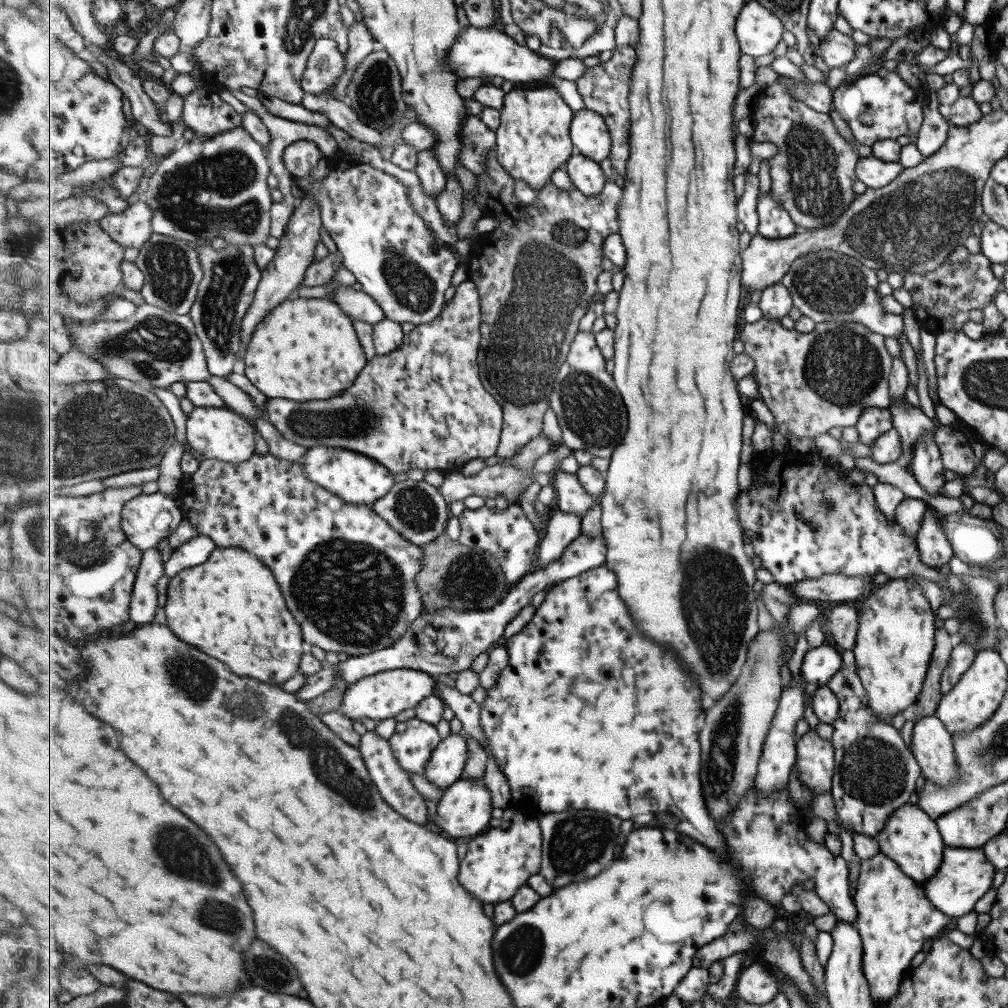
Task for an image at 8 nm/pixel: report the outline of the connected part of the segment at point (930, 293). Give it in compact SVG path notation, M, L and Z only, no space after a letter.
M959 244L941 261L937 268L922 273L901 273L902 288L910 294L910 309L921 329L930 328L934 332L959 331L963 326L963 322L968 320L969 310L972 308L982 310L987 303L992 302L995 293L1001 289L1004 269L1005 265L993 264L981 253L971 254L964 245Z

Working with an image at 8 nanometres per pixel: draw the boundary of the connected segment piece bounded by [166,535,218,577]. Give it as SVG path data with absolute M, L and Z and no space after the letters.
M199 535L174 549L171 559L166 563L166 575L174 577L187 568L207 563L217 544L208 536Z

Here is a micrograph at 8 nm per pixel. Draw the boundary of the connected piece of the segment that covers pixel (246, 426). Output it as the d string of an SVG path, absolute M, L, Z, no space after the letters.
M195 407L188 414L187 441L204 459L229 463L243 463L250 460L256 452L256 426L245 417L229 408Z

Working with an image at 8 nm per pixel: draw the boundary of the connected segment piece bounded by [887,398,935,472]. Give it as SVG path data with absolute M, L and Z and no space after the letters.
M890 398L887 409L891 417L892 428L899 434L899 442L901 442L901 455L896 463L905 472L910 472L913 443L921 438L923 432L934 434L934 425L921 409L908 403L906 399L900 401Z

